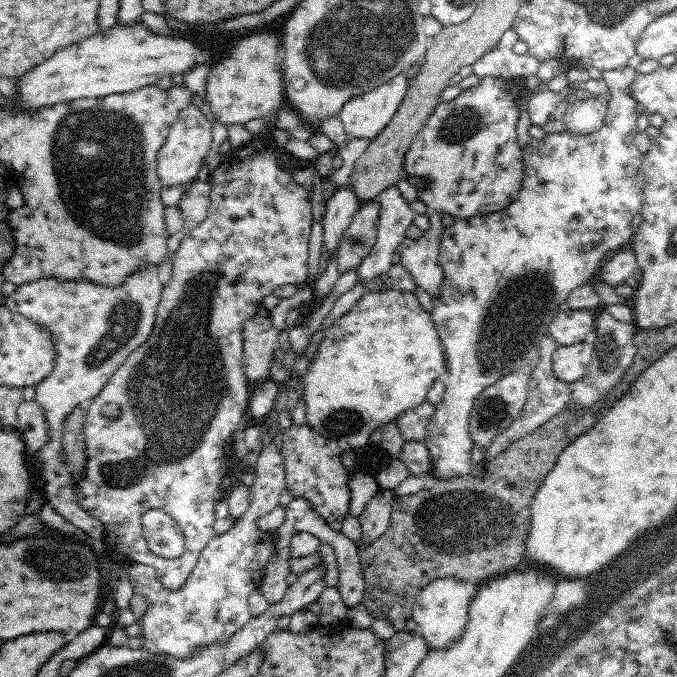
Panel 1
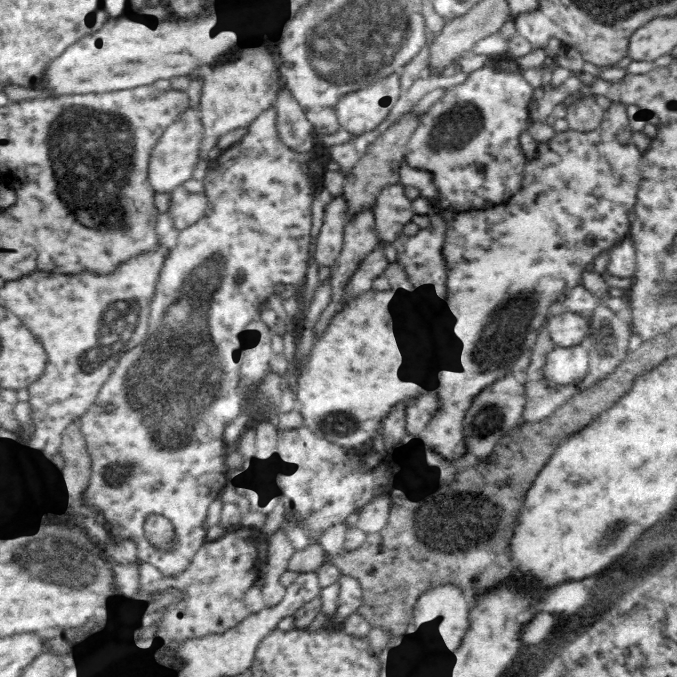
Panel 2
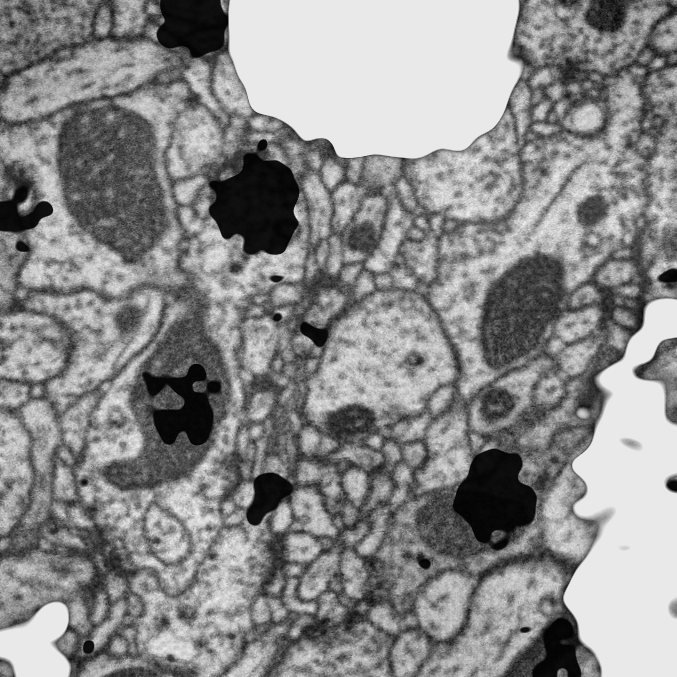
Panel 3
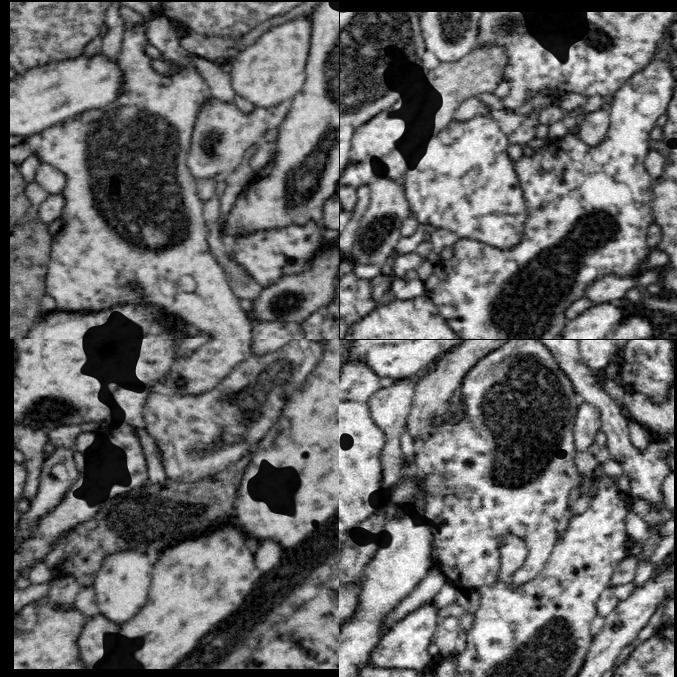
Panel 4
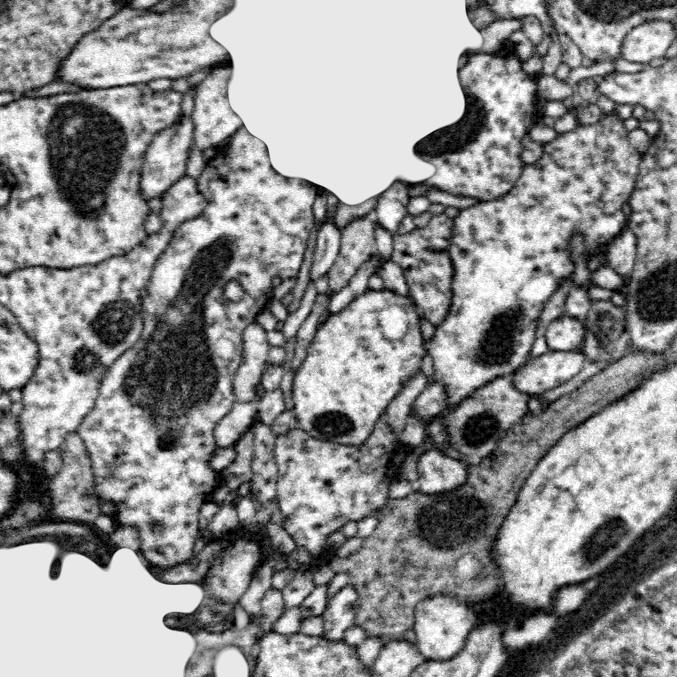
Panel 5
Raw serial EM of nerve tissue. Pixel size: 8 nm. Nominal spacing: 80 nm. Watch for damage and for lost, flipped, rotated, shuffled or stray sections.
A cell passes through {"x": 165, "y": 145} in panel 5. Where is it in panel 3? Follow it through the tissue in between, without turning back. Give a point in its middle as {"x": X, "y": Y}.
{"x": 198, "y": 141}

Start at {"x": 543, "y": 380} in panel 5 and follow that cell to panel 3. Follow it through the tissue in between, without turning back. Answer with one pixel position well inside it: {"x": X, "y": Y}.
{"x": 575, "y": 360}

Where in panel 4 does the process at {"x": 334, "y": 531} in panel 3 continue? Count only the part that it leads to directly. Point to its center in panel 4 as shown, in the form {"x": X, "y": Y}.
{"x": 133, "y": 215}

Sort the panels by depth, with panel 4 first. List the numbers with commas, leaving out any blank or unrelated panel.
4, 3, 1, 2, 5

